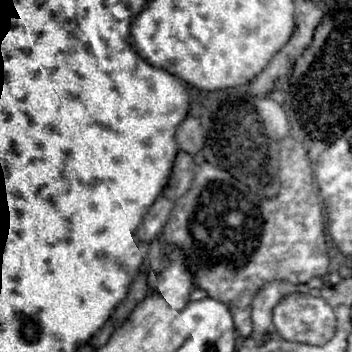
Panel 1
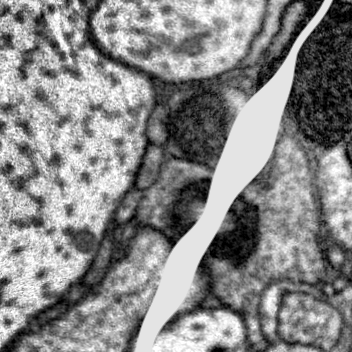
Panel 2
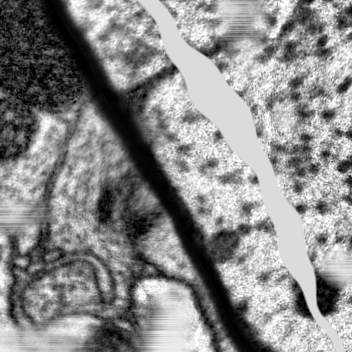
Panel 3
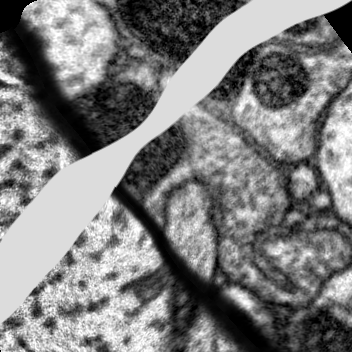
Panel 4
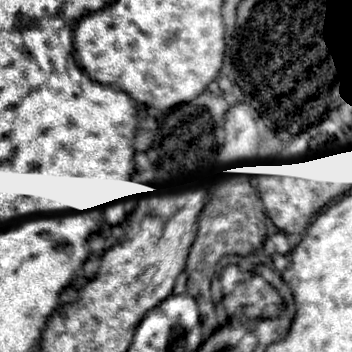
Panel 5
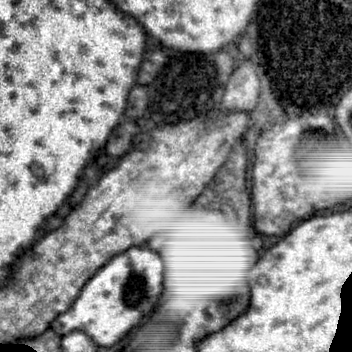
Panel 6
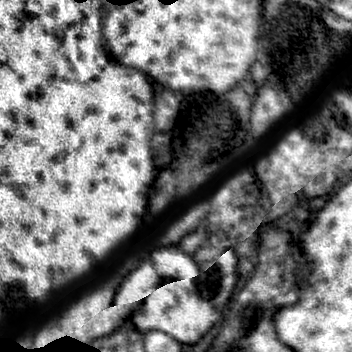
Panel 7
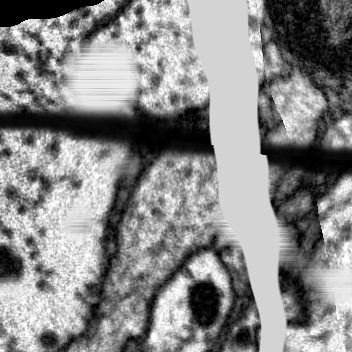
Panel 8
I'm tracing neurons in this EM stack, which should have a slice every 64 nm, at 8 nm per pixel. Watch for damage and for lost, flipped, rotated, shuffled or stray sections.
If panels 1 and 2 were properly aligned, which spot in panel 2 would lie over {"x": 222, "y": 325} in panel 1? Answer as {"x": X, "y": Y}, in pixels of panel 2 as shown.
{"x": 234, "y": 336}

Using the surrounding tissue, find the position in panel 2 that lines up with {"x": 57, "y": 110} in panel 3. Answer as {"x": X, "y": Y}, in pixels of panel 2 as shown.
{"x": 321, "y": 143}

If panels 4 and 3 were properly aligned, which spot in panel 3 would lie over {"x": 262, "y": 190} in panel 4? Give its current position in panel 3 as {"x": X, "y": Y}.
{"x": 66, "y": 217}

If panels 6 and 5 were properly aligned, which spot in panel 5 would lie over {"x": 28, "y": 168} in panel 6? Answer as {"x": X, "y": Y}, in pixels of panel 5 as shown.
{"x": 38, "y": 236}

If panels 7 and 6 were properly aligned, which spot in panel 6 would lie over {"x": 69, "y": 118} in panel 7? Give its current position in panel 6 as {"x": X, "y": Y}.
{"x": 55, "y": 47}

